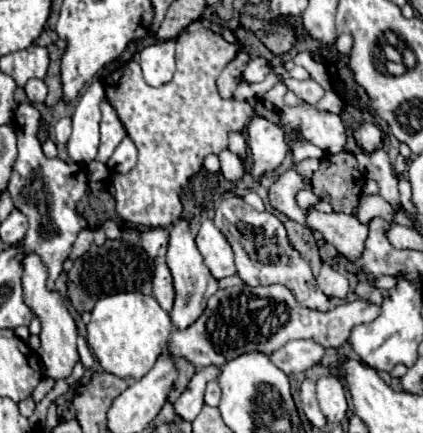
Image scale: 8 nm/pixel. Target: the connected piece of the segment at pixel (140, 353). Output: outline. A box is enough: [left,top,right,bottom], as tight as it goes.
[88,293,172,381]

